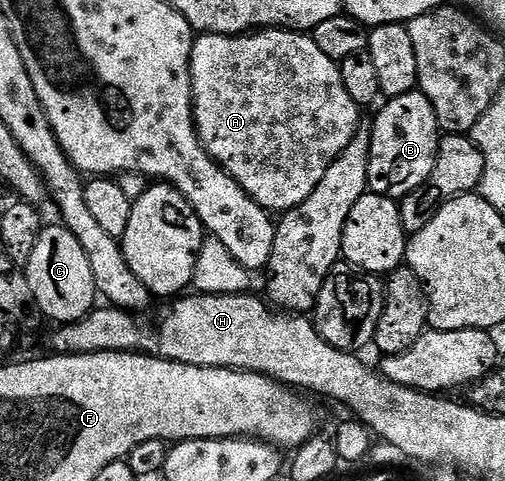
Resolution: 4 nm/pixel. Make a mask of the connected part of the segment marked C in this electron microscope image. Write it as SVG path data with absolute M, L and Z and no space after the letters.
M55 224L43 229L40 240L36 240L32 260L28 260L24 273L35 307L39 311L42 309L54 324L79 322L95 309L94 298L99 297L99 292L96 280L92 280L92 264L88 264L88 256L84 248L80 248L80 240L76 240L76 236L67 226Z

